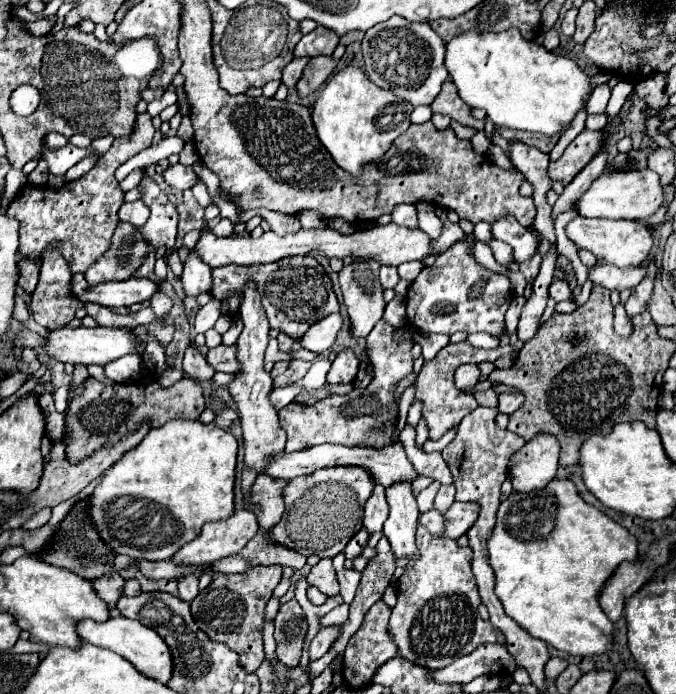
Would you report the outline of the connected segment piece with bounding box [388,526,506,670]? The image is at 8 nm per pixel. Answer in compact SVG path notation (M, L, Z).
M418 526L418 554L412 572L397 580L397 603L390 616L388 632L394 636L400 656L422 668L438 670L480 644L506 644L504 634L478 614L482 600L470 570L472 550L460 548L456 540L436 538Z

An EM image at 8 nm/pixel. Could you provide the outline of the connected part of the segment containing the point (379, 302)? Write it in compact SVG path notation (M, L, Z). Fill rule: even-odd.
M356 258L354 262L350 262L348 266L344 266L338 276L340 276L340 290L344 296L344 304L348 310L348 318L350 318L350 334L354 338L364 338L370 334L370 330L374 328L374 324L382 318L386 302L384 302L384 288L378 280L378 270L380 264L376 264L376 260L360 260Z

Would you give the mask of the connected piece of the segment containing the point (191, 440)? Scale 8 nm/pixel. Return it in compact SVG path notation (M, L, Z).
M172 420L160 428L152 428L134 450L124 452L124 456L104 472L98 486L88 496L88 514L100 538L116 554L126 554L134 560L172 558L174 552L200 534L206 522L226 520L234 514L236 448L236 438L216 424Z

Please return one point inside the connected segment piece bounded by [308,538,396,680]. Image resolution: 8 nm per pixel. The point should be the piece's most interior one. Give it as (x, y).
(375, 579)

